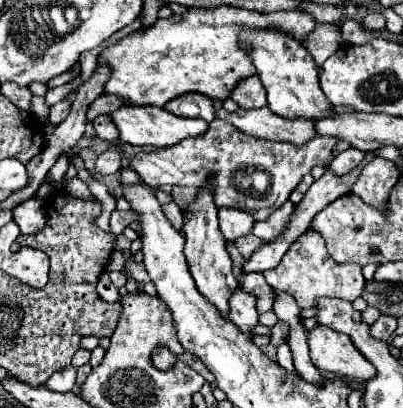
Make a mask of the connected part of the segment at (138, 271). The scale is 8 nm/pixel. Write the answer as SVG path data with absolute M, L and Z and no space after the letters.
M131 255L129 259L127 259L127 263L125 263L125 275L129 275L129 277L133 277L137 283L149 283L149 273L145 271L145 267L143 267L143 263L137 263L135 261L135 257Z

